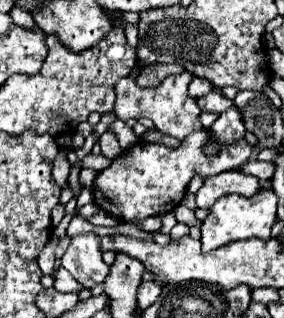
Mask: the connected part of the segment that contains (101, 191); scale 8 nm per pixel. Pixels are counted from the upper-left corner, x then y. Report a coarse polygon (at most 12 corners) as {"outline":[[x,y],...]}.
{"outline":[[242,139],[208,159],[180,149],[136,143],[96,173],[94,203],[124,223],[172,213],[194,175],[236,169]]}

